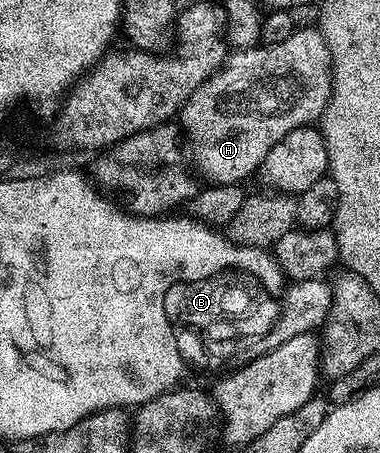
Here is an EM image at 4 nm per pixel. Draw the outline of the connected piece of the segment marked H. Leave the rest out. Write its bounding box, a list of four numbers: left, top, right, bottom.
[179,27,333,184]

